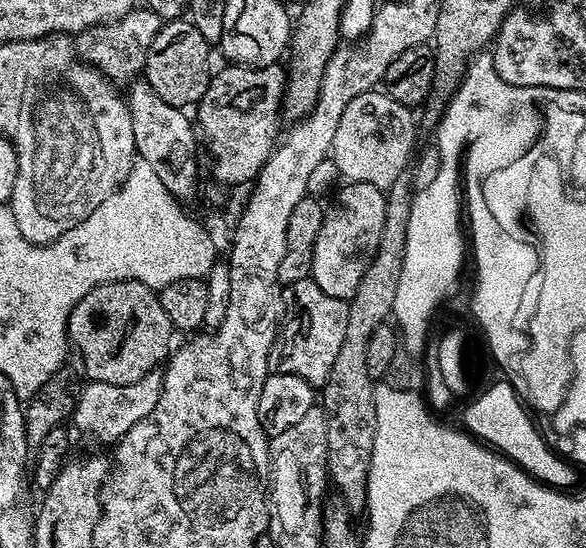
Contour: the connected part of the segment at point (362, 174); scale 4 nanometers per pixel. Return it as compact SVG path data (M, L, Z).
M385 91L357 95L357 99L345 107L345 115L341 115L341 124L331 144L329 157L339 169L340 178L369 183L386 191L395 180L404 176L417 149L415 117L411 113L414 112L408 106L397 103Z

